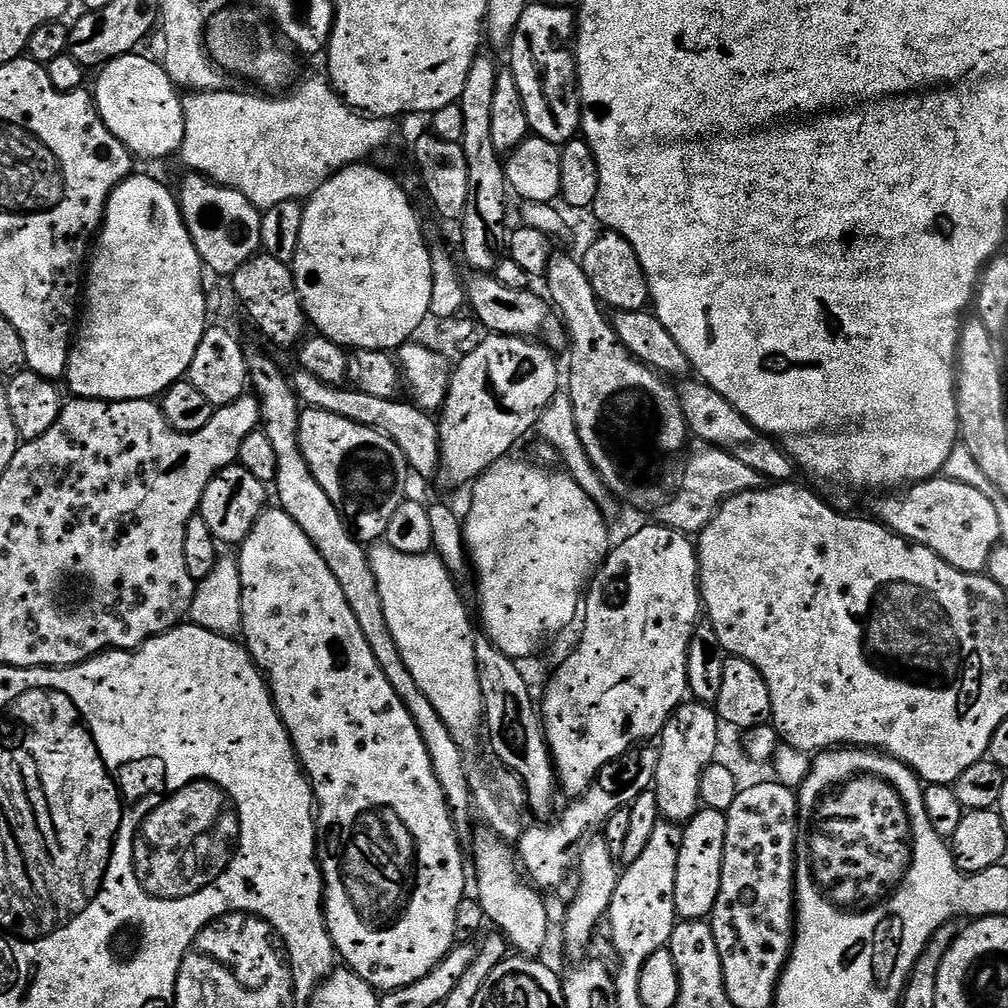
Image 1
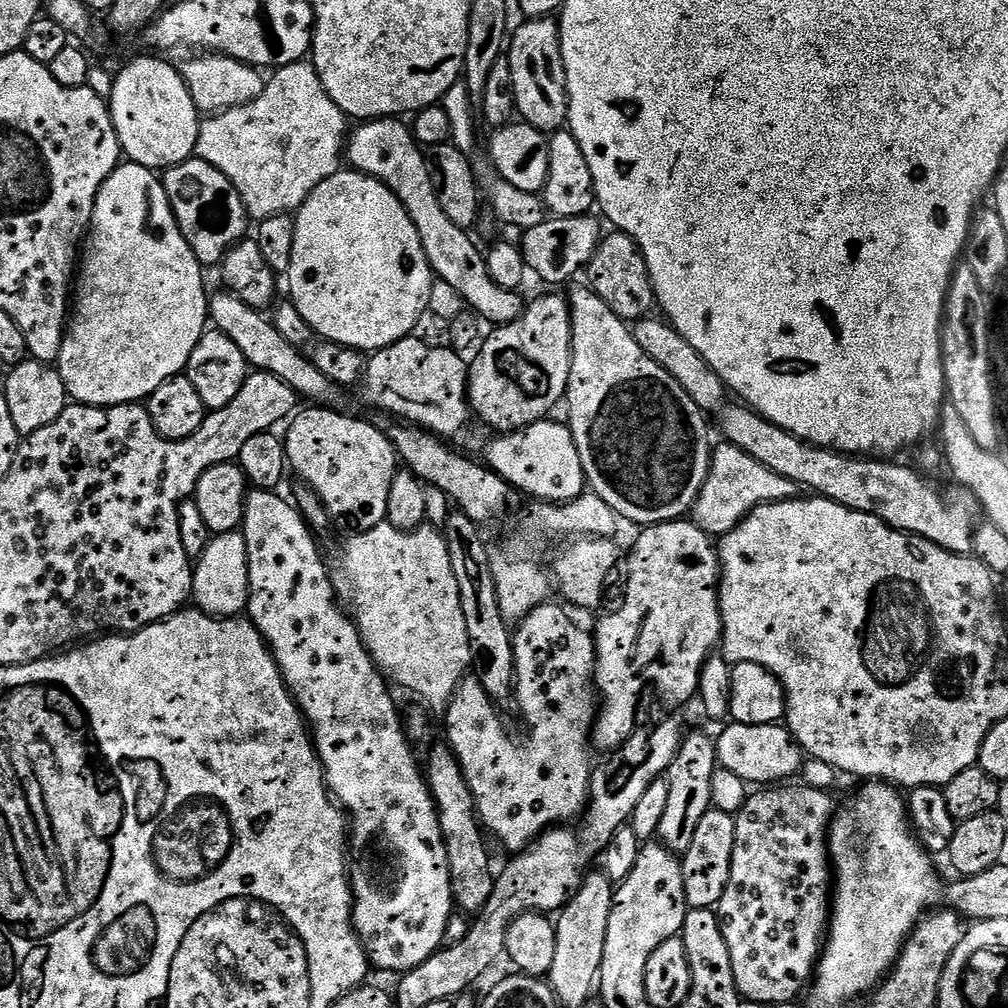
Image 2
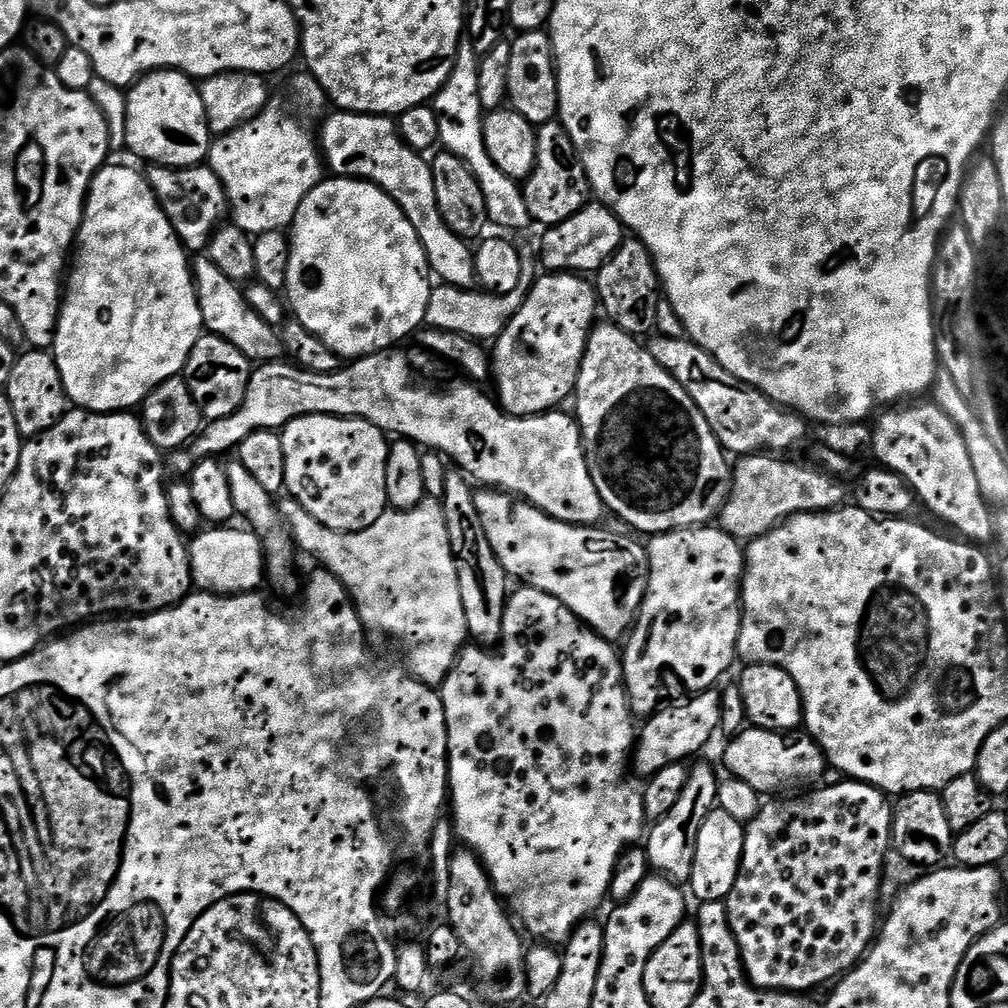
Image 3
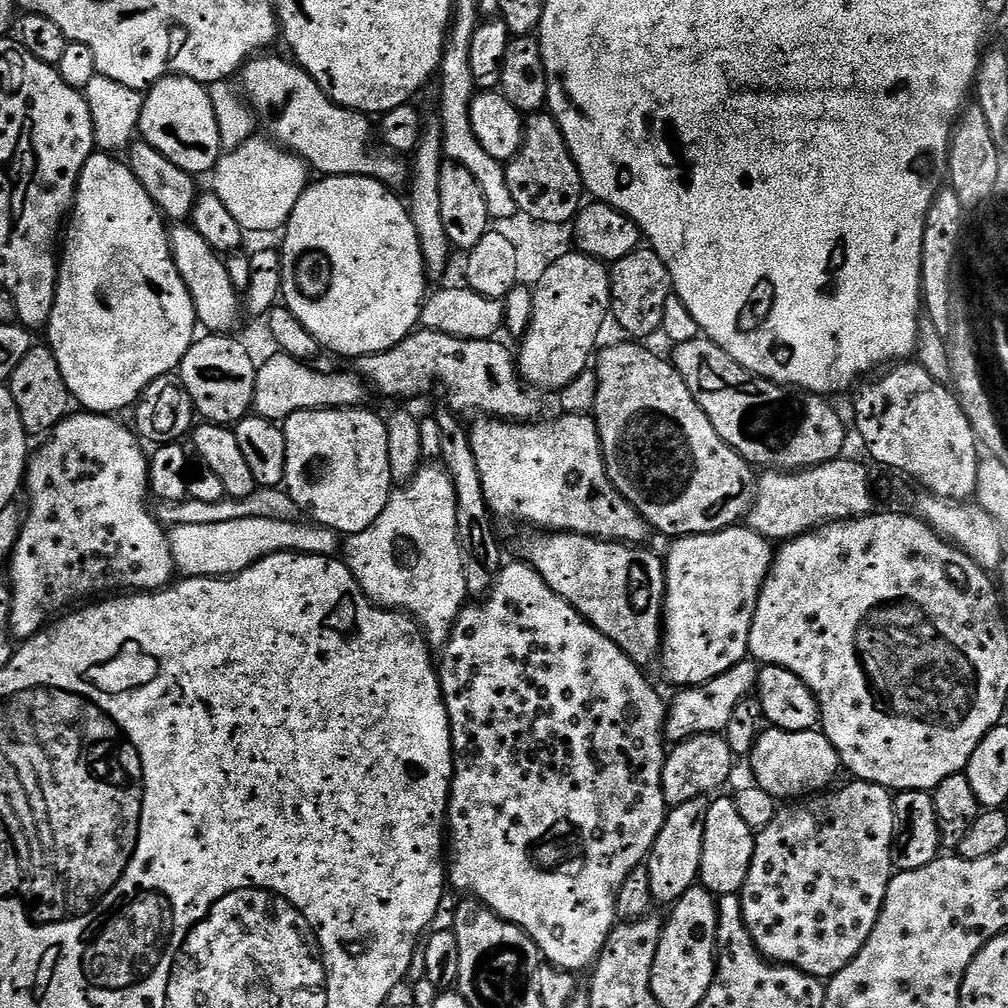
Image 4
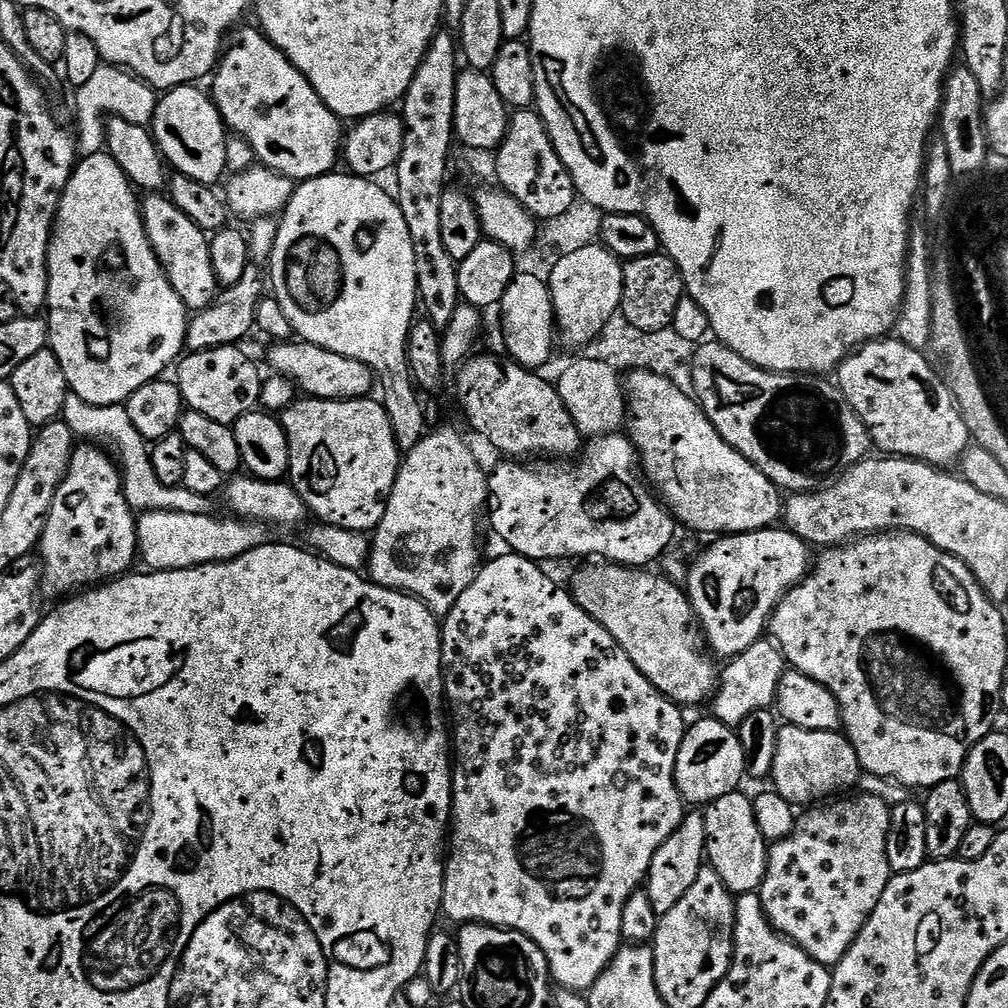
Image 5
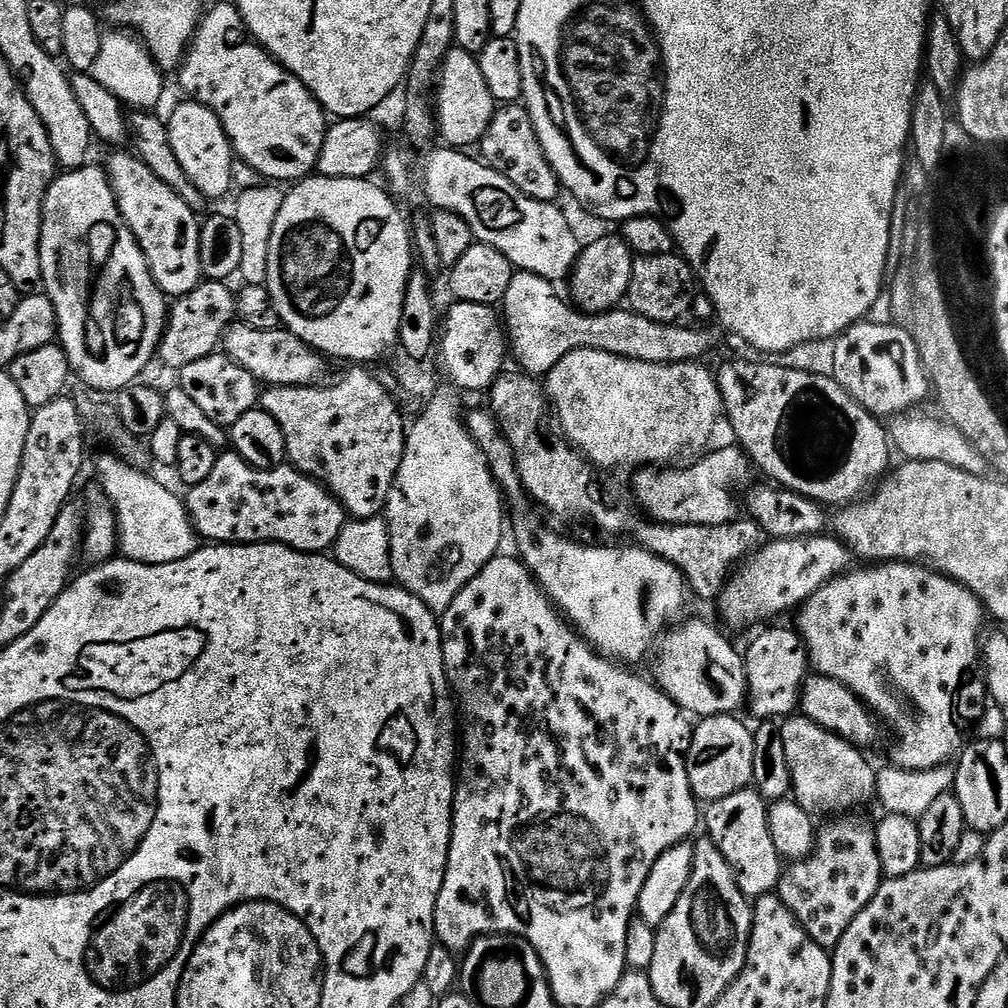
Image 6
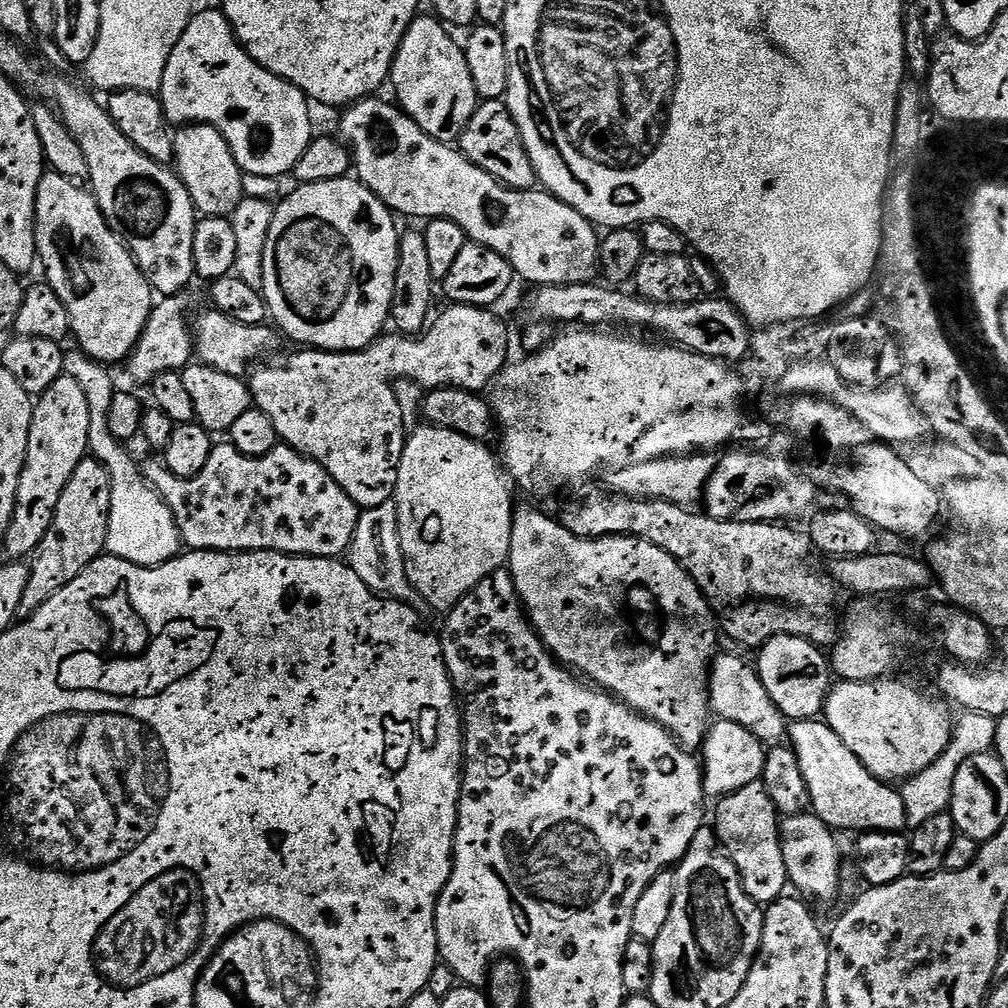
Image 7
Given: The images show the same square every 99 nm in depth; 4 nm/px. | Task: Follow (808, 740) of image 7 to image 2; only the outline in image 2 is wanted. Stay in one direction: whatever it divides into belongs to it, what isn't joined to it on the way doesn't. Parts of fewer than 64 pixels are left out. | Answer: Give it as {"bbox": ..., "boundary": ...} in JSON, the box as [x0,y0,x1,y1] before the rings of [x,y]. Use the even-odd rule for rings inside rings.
{"bbox":[715,722,806,786],"boundary":[[[735,722],[729,723],[721,736],[715,737],[716,758],[719,767],[738,774],[749,786],[776,786],[788,782],[792,775],[801,771],[806,759],[803,748],[797,744],[791,732],[783,723],[746,726]]]}

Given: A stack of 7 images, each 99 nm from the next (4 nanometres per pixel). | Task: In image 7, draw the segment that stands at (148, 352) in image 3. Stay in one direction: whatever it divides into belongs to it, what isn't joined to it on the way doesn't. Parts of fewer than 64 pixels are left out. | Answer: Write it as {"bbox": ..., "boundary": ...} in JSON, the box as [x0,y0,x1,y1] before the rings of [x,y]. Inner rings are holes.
{"bbox":[36,171,154,366],"boundary":[[[45,171],[38,182],[36,195],[36,254],[39,267],[44,267],[43,279],[58,294],[66,314],[70,318],[71,335],[76,336],[79,351],[85,352],[99,364],[113,366],[127,361],[140,340],[142,330],[152,313],[154,289],[140,273],[140,267],[132,257],[127,244],[116,235],[106,222],[91,191],[80,189],[75,180],[59,176],[57,172]]]}

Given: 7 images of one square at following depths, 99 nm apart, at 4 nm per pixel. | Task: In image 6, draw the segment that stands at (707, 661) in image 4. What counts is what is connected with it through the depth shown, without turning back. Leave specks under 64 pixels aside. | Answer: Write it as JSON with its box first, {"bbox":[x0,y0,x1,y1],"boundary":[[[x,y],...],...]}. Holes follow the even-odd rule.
{"bbox":[718,534,854,628],"boundary":[[[832,534],[799,536],[793,540],[773,539],[768,543],[757,548],[729,575],[728,582],[718,597],[718,605],[720,604],[720,612],[724,615],[725,622],[733,624],[736,628],[756,624],[767,616],[780,616],[791,608],[792,611],[799,609],[800,605],[810,599],[822,586],[826,586],[836,576],[843,576],[854,564],[852,551]]]}

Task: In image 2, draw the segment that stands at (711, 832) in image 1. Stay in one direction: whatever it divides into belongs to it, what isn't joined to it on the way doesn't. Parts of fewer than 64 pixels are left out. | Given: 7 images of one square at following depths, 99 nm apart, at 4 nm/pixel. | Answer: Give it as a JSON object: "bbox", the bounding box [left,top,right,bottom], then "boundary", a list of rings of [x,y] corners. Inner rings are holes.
{"bbox":[682,808,735,909],"boundary":[[[712,808],[702,814],[702,822],[698,822],[698,830],[694,830],[694,839],[690,842],[690,850],[682,853],[684,865],[684,899],[689,909],[715,909],[726,890],[726,882],[730,882],[730,862],[734,854],[735,815]]]}

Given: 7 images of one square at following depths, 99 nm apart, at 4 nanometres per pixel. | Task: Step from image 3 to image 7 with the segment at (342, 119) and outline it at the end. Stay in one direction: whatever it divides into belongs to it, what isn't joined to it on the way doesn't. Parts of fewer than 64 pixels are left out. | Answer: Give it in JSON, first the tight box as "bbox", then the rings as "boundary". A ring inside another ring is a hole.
{"bbox":[158,11,314,178],"boundary":[[[197,11],[193,15],[182,38],[178,38],[178,46],[174,46],[170,54],[170,62],[166,62],[166,74],[162,74],[162,86],[158,95],[168,123],[172,126],[209,124],[223,134],[241,173],[284,178],[287,172],[289,175],[295,169],[298,158],[306,154],[306,146],[310,146],[314,138],[312,112],[308,109],[310,101],[301,88],[263,68],[240,45],[240,40],[223,11],[215,11]]]}

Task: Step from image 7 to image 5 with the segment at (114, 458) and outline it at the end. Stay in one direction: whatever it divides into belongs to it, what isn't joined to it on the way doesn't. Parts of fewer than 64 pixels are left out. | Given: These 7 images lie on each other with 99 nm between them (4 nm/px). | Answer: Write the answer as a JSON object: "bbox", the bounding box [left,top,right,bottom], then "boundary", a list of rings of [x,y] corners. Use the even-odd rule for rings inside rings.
{"bbox":[136,512,269,572],"boundary":[[[177,512],[143,513],[136,522],[136,543],[139,559],[141,561],[145,560],[148,563],[145,565],[153,572],[169,572],[170,570],[193,568],[199,564],[213,564],[222,560],[233,560],[258,546],[269,543],[269,525],[257,524],[254,520],[227,519],[219,520],[216,514],[203,516],[202,514],[178,514]]]}

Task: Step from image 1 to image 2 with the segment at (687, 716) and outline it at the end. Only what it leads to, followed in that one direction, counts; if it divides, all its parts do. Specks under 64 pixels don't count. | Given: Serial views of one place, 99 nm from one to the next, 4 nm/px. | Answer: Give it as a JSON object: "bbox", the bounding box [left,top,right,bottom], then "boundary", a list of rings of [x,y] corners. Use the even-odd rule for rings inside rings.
{"bbox":[658,731,717,854],"boundary":[[[689,731],[666,773],[670,798],[666,801],[665,812],[662,813],[658,840],[672,852],[682,854],[690,850],[690,842],[694,839],[694,830],[698,830],[698,822],[702,822],[702,814],[712,808],[710,778],[714,778],[717,767],[715,739],[704,732]]]}

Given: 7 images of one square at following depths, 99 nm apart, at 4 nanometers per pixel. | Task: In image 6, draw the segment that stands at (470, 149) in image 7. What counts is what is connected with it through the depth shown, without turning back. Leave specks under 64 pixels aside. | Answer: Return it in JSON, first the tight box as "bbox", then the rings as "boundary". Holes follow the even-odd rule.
{"bbox":[478,103,562,203],"boundary":[[[523,103],[500,104],[496,109],[492,121],[486,126],[484,137],[478,145],[479,159],[489,164],[502,178],[510,178],[522,194],[534,198],[538,202],[553,203],[561,195],[562,185],[546,154],[542,150],[542,142],[538,142],[538,134],[534,130],[534,122],[530,118],[528,109]]]}

